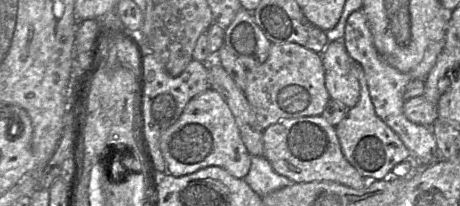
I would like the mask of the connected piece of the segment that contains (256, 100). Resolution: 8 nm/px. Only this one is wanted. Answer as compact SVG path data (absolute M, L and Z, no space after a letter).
M272 43L267 60L246 71L244 93L263 131L282 119L320 116L330 100L321 53L300 44Z

